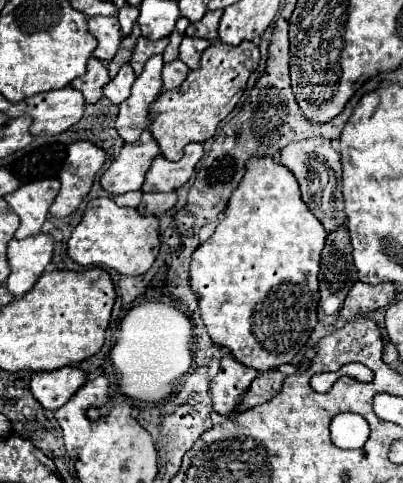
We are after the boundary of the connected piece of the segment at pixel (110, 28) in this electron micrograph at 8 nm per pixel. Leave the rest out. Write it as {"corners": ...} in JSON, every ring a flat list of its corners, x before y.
{"corners":[[96,16,88,20,88,32,98,40,94,56,102,62,110,62,120,48,120,24,116,16]]}

